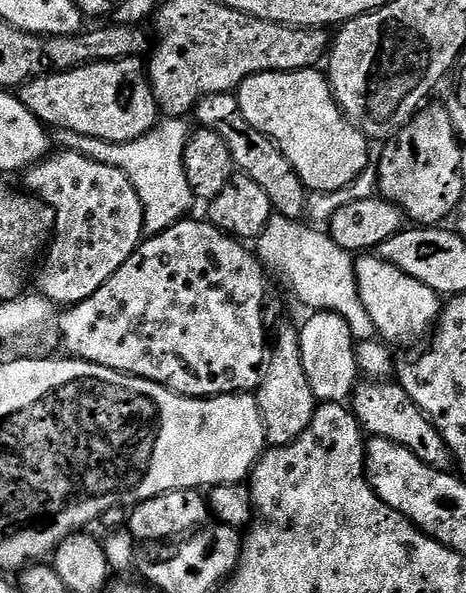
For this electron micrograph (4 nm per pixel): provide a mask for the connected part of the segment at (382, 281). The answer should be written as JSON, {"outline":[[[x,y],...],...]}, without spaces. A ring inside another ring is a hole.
{"outline":[[[377,255],[359,256],[354,262],[354,270],[364,311],[368,311],[375,334],[383,342],[414,341],[439,324],[444,310],[443,298],[432,291],[432,287],[424,287],[420,279],[412,279],[412,275]]]}

